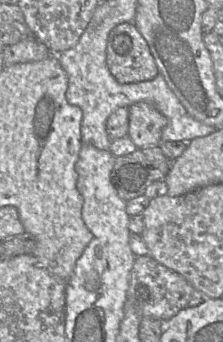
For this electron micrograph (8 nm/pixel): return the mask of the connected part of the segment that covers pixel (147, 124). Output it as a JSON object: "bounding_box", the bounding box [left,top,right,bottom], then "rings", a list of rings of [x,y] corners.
{"bounding_box":[128,101,168,149],"rings":[[[140,101],[128,107],[128,137],[137,149],[160,146],[161,135],[168,120],[151,104]]]}

